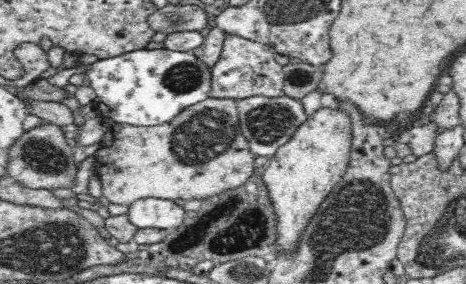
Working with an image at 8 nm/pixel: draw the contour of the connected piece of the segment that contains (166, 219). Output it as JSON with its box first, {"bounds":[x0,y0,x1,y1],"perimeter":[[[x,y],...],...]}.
{"bounds":[130,198,185,230],"perimeter":[[[146,198],[131,204],[130,223],[139,229],[173,230],[185,221],[185,210],[174,200]]]}

